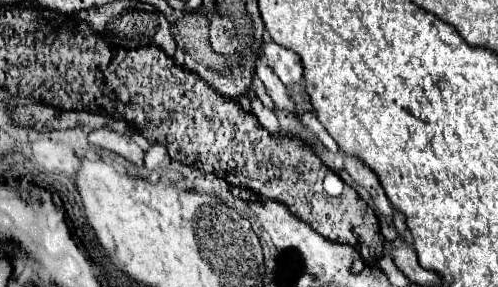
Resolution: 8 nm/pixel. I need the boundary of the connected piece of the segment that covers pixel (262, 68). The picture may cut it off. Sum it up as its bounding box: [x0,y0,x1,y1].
[255,59,297,117]

